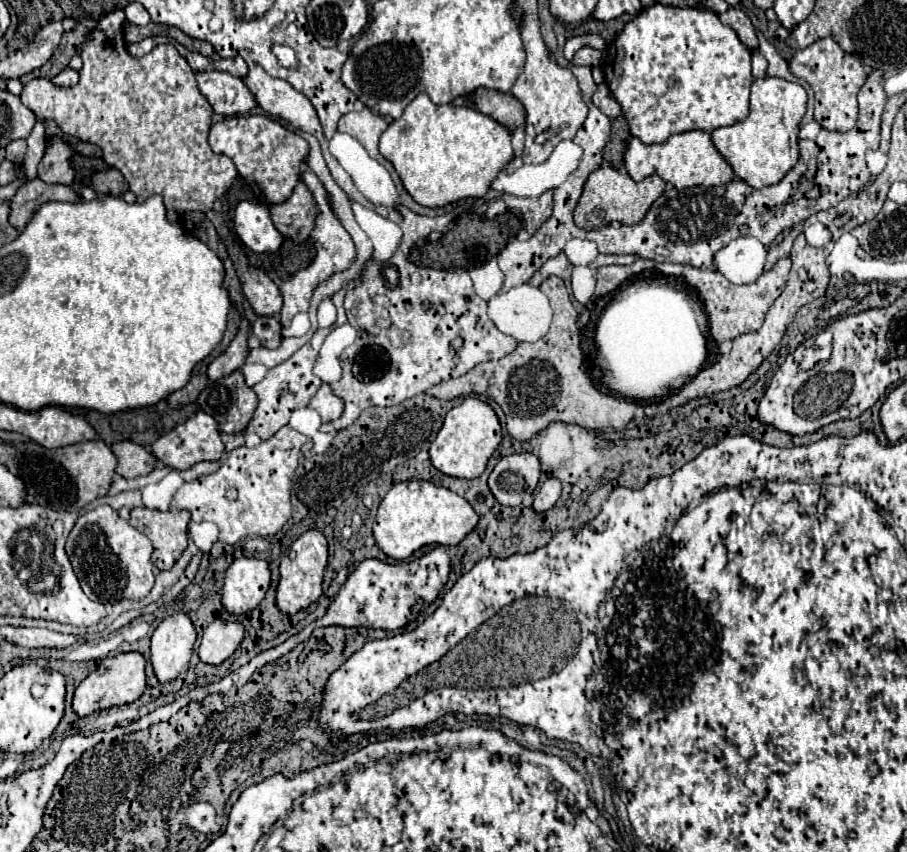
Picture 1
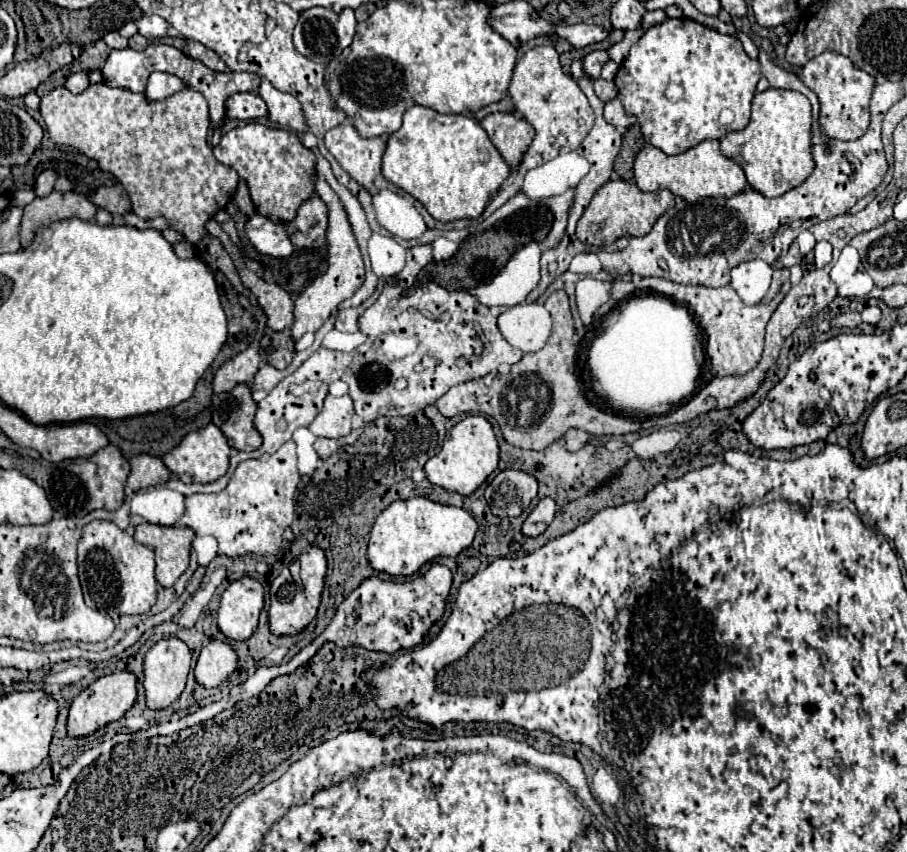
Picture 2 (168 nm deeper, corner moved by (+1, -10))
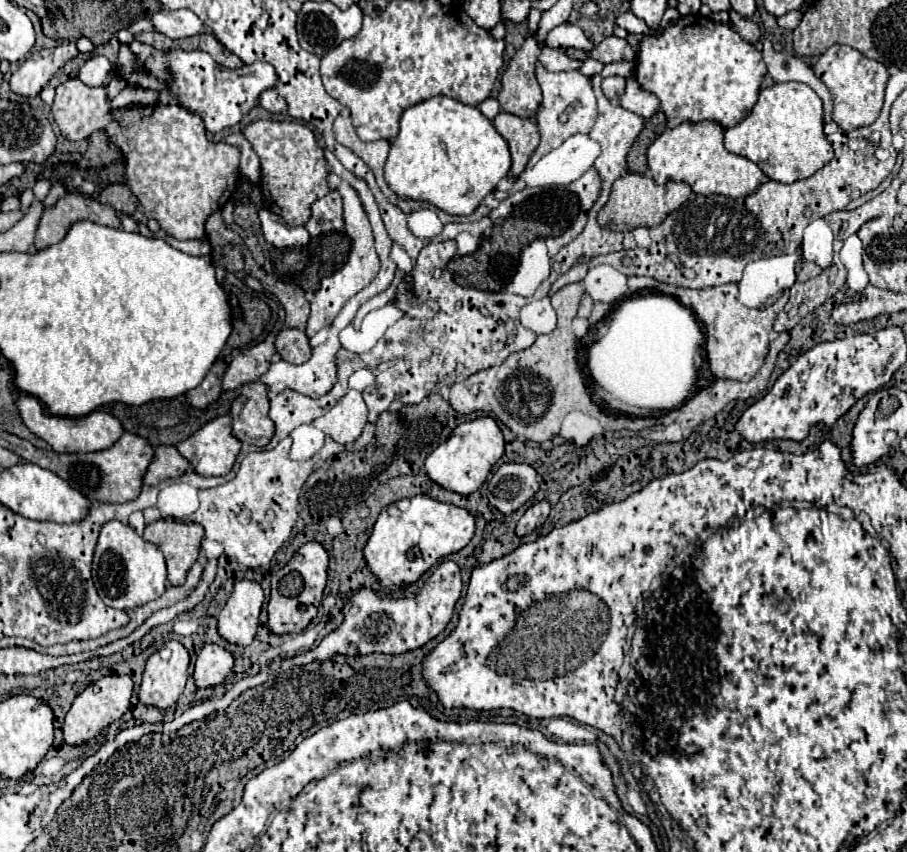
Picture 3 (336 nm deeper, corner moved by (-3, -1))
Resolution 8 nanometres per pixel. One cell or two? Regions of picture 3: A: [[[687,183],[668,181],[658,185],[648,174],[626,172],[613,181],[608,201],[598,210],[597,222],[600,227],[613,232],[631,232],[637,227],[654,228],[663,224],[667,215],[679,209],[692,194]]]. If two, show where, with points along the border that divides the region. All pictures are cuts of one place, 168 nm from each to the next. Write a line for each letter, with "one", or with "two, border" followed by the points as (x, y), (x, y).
A: one

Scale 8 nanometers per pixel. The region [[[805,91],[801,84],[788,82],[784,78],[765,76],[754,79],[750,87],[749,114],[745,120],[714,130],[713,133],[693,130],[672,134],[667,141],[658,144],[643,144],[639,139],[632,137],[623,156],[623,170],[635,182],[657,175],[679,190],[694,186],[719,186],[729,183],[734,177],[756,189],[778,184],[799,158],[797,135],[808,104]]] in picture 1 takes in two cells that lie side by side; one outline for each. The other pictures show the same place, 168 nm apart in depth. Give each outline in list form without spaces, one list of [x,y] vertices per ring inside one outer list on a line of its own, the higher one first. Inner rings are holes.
[[[765,76],[750,87],[749,114],[742,122],[714,130],[711,139],[719,154],[731,166],[735,177],[752,188],[778,184],[799,158],[797,135],[807,109],[807,92],[801,84]]]
[[[703,130],[672,134],[667,141],[658,144],[643,144],[639,139],[632,137],[625,149],[623,162],[623,170],[635,182],[657,175],[679,190],[694,186],[719,186],[729,183],[735,177],[731,166],[715,148],[710,133]]]

